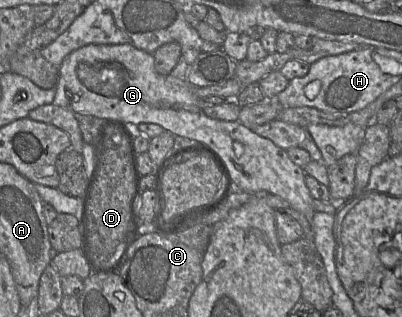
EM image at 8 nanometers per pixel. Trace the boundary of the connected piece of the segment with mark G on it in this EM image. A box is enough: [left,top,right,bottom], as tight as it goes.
[52,44,314,222]

